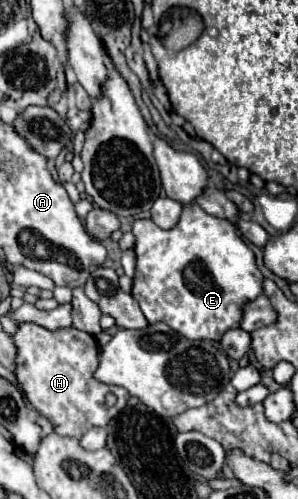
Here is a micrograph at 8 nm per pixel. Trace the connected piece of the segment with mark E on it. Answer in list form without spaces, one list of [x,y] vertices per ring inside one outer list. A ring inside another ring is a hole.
[[[199,204],[183,206],[181,220],[173,230],[161,230],[153,220],[135,220],[133,234],[137,238],[137,270],[131,296],[141,306],[149,324],[165,322],[187,340],[219,342],[227,330],[239,328],[243,306],[263,294],[263,274],[255,264],[253,250],[239,238],[237,228],[229,220],[207,214]],[[135,284],[143,284],[143,292],[135,292]]]

